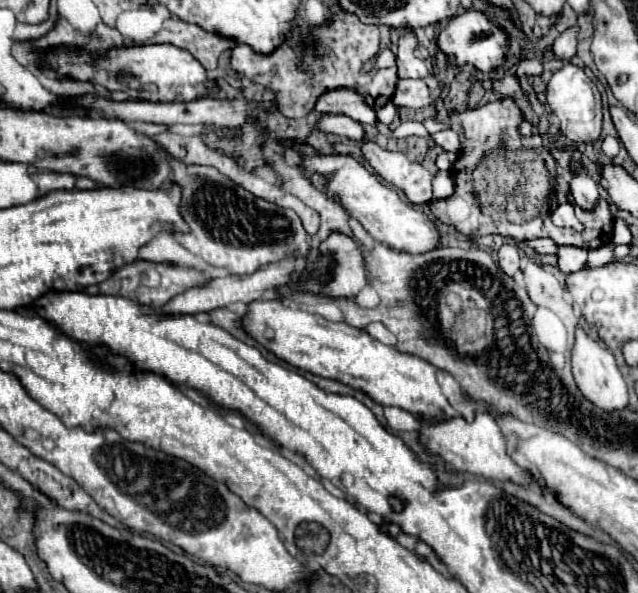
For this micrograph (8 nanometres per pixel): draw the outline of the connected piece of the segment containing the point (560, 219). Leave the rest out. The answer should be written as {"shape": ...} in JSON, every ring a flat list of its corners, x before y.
{"shape":[[562,204,562,206,552,214,552,218,556,220,558,227,572,228,578,232,584,230,582,224,580,224,580,220,575,216,574,208,572,208,570,204]]}

